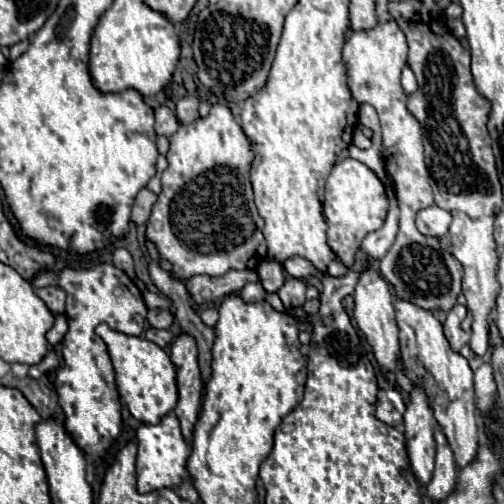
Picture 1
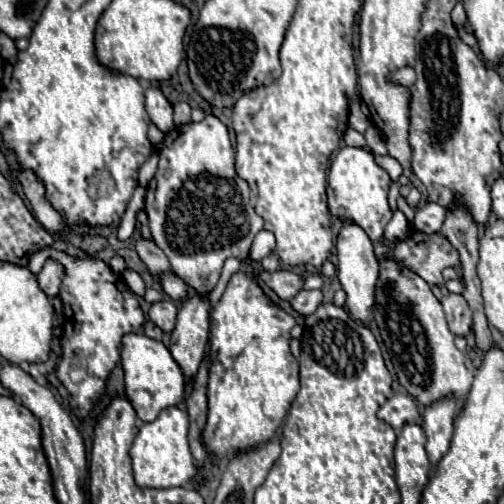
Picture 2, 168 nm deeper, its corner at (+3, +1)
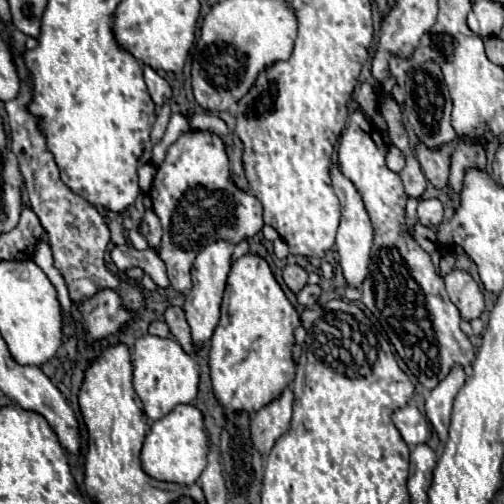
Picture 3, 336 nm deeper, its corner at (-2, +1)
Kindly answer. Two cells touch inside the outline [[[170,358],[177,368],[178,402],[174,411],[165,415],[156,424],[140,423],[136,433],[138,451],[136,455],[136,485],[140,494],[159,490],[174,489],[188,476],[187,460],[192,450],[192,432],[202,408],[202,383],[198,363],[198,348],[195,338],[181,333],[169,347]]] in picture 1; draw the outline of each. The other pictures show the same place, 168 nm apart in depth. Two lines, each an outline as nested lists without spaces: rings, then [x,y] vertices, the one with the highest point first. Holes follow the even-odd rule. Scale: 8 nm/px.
[[[181,333],[169,347],[170,358],[177,368],[178,402],[174,408],[179,418],[181,432],[186,440],[192,441],[195,423],[202,408],[202,383],[198,363],[198,348],[195,338]]]
[[[175,411],[165,415],[156,424],[140,423],[136,430],[136,485],[140,494],[159,490],[161,488],[174,489],[188,476],[187,460],[191,454],[192,443],[183,437],[179,418]]]

